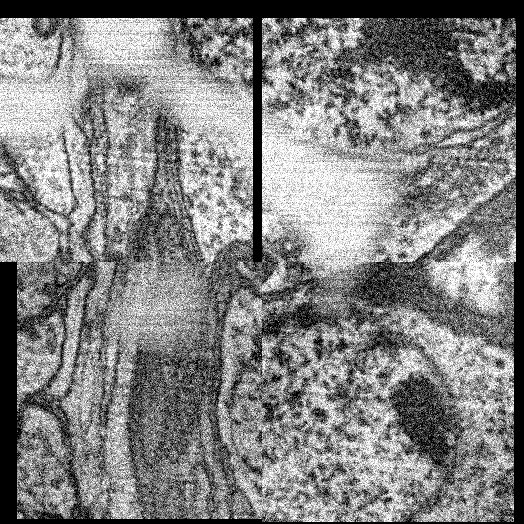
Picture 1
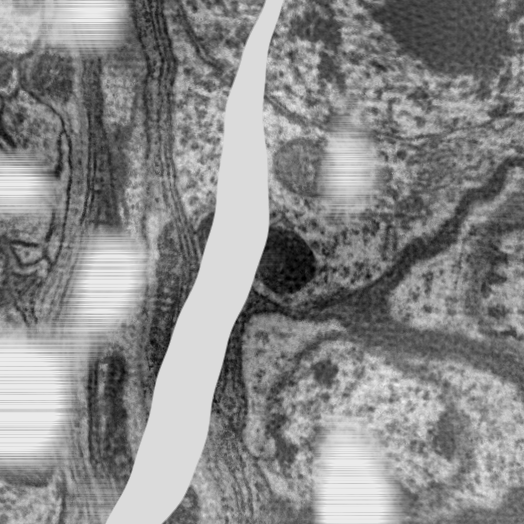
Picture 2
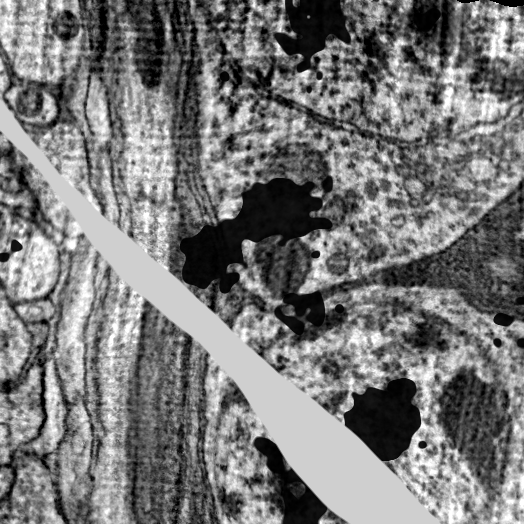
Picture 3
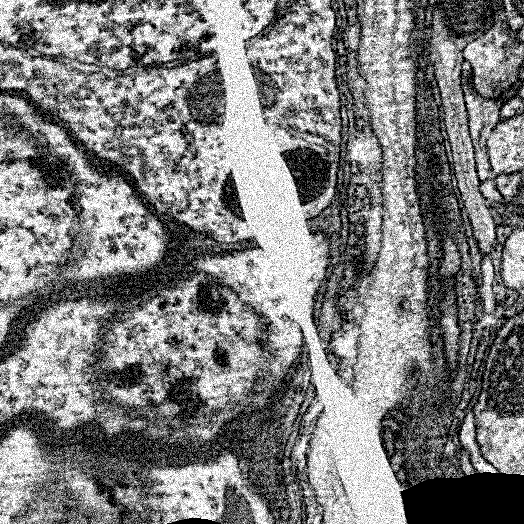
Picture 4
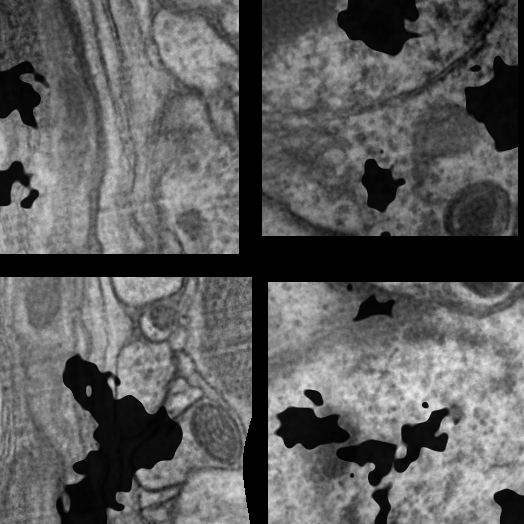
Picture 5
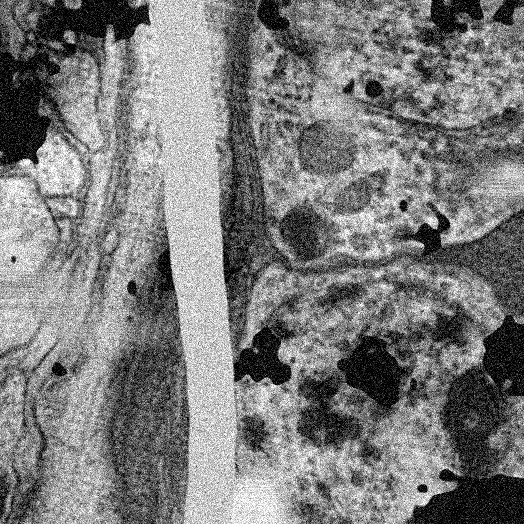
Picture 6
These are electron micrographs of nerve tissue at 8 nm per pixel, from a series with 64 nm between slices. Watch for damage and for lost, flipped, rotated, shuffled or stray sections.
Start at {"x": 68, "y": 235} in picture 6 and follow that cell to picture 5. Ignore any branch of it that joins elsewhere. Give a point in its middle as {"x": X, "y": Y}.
{"x": 159, "y": 515}

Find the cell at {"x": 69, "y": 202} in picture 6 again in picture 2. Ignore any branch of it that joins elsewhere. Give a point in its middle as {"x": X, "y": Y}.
{"x": 29, "y": 254}

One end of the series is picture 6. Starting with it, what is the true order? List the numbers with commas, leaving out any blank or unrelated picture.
6, 3, 1, 5, 2, 4

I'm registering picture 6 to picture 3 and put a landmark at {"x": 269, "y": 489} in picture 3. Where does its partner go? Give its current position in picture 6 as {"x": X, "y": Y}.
{"x": 304, "y": 421}

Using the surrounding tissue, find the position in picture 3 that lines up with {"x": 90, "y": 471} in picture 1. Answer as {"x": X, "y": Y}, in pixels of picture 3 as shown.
{"x": 85, "y": 515}

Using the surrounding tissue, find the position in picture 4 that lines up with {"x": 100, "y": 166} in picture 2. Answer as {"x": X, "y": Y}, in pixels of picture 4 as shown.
{"x": 427, "y": 97}

